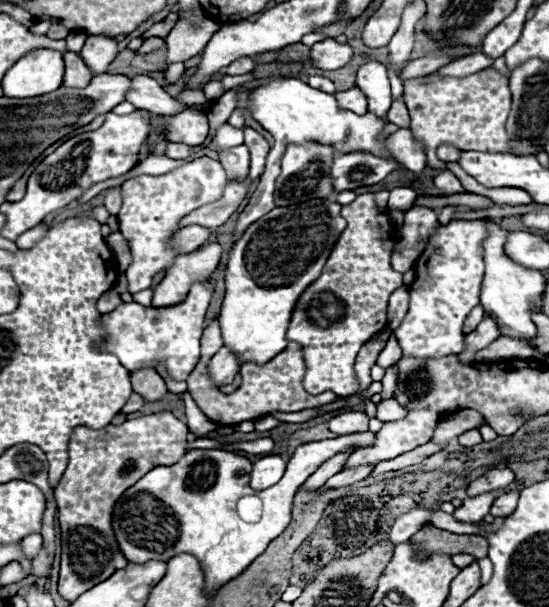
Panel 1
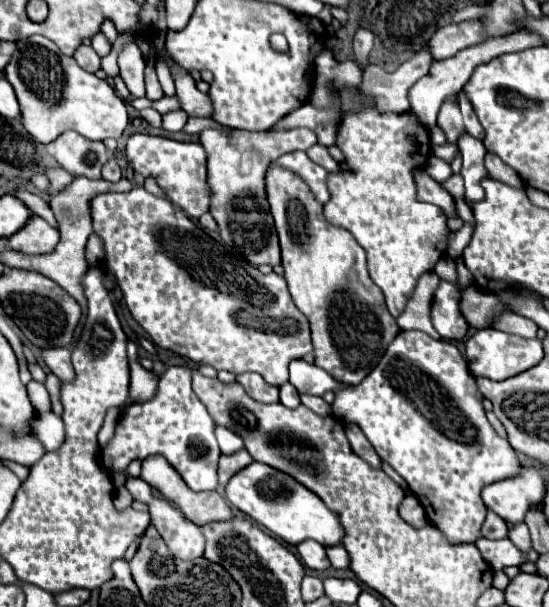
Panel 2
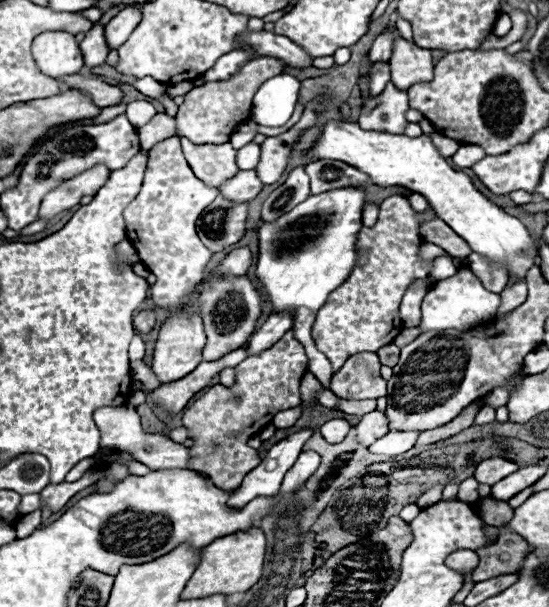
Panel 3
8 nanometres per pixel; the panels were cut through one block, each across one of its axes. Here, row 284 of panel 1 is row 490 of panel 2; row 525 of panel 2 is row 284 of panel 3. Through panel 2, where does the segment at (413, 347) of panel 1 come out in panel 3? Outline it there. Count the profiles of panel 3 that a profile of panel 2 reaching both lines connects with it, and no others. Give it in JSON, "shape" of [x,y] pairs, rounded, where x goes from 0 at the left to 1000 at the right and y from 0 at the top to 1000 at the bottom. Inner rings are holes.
{"shape":[[[838,438],[834,448],[812,461],[798,461],[776,484],[769,498],[769,530],[765,550],[772,547],[801,547],[801,544],[856,544],[856,537],[871,537],[878,527],[896,527],[907,511],[911,488],[885,478],[874,458],[860,448],[856,438]]]}

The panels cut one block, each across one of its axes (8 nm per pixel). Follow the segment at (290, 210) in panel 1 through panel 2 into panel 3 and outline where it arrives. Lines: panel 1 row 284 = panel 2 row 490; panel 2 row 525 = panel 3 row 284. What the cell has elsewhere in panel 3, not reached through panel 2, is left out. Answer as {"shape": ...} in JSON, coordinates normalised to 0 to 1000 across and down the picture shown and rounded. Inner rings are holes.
{"shape":[[[623,310],[583,323],[565,323],[499,366],[477,366],[470,376],[470,432],[466,461],[485,494],[495,501],[495,517],[525,514],[532,521],[532,547],[565,586],[565,613],[601,636],[601,596],[576,577],[565,554],[576,514],[594,498],[597,484],[638,455],[648,435],[648,386],[659,379],[659,310]]]}

